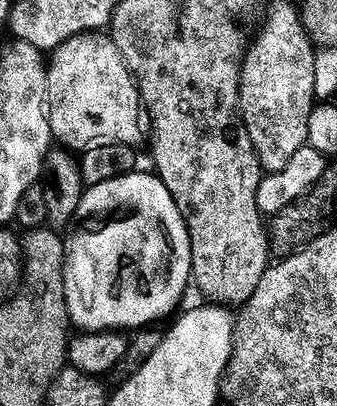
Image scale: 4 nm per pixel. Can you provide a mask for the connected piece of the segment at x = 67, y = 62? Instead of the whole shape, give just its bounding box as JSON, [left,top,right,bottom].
[46,31,143,151]

